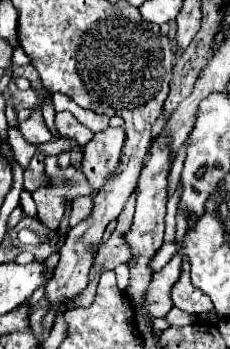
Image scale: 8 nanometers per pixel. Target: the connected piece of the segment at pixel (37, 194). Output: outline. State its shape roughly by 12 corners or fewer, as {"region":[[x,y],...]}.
{"region":[[46,156],[50,184],[32,194],[37,215],[59,229],[63,199],[93,196],[77,169],[61,171],[57,157]]}

